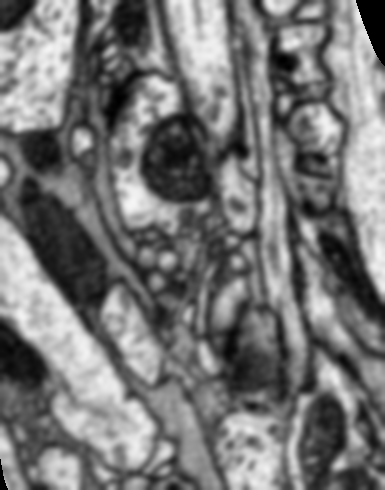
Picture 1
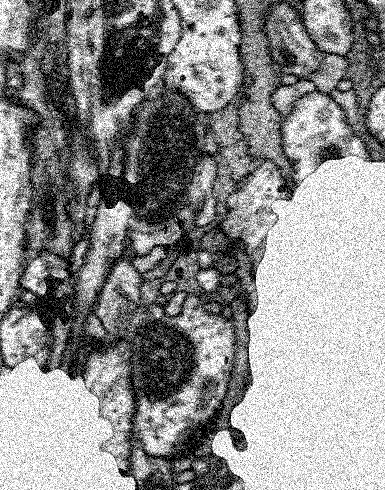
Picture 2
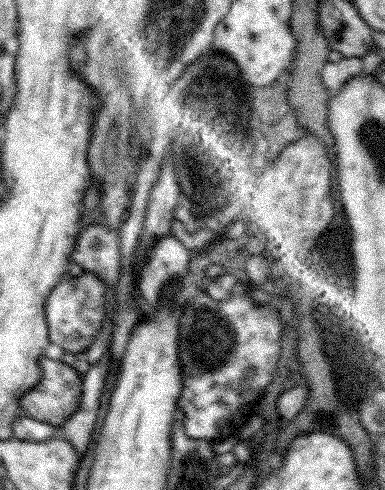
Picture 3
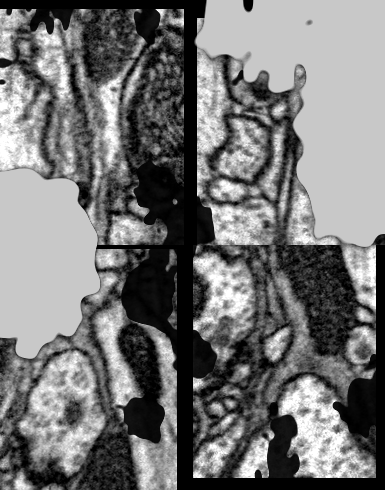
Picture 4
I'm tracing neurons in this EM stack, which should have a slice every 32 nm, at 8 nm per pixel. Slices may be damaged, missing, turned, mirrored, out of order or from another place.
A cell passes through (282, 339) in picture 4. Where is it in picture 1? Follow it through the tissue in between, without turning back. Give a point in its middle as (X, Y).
(82, 140)

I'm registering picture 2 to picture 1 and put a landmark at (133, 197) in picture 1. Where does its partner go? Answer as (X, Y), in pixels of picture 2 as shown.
(215, 345)

